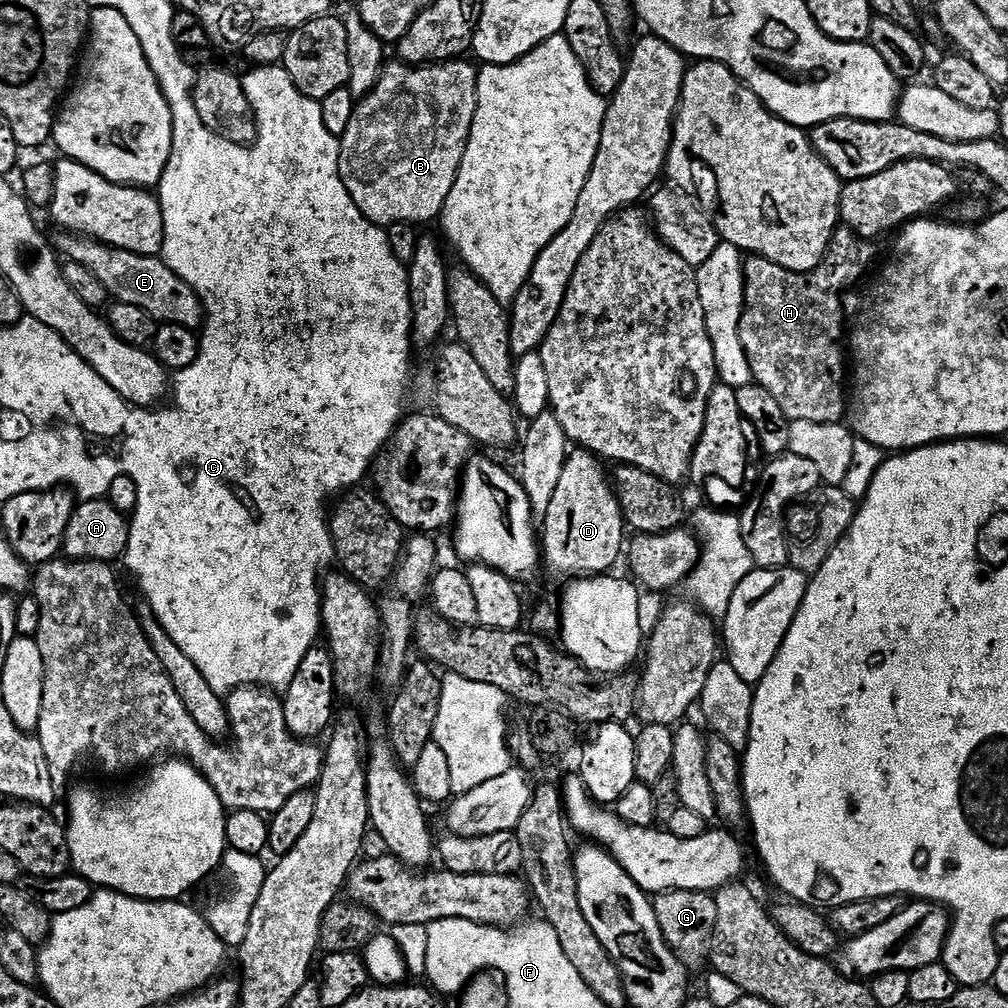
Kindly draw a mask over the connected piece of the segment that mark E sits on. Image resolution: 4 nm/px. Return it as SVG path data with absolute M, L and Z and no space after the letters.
M67 230L59 234L61 236L54 240L57 253L78 262L78 266L86 266L86 270L90 270L94 278L106 286L113 301L146 310L146 314L160 326L173 324L196 330L203 325L206 317L200 295L189 284L182 282L182 278L178 278L178 274L174 274L174 270L170 270L170 266L166 266L160 256L143 256L130 250L111 248L109 244L101 244L99 240Z

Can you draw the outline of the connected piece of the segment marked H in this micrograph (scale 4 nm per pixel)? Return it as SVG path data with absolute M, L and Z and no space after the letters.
M837 227L832 241L828 247L828 253L824 256L824 261L812 272L787 272L782 266L772 264L760 256L749 255L744 262L744 313L740 319L740 341L742 350L748 359L748 365L752 371L752 378L755 383L761 384L770 394L774 394L774 399L778 406L782 406L782 414L786 414L788 421L798 422L830 422L831 424L841 423L846 416L846 344L840 339L846 336L846 317L844 315L844 295L849 290L857 287L856 283L868 272L868 267L876 260L877 245L870 240L863 240L858 234L854 234L848 228Z

